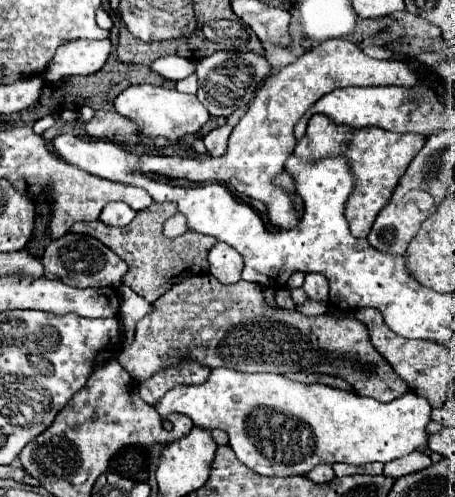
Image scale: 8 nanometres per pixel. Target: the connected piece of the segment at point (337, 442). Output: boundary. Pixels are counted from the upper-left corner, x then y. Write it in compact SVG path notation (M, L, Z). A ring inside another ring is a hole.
M214 368L204 384L180 386L164 394L164 398L158 402L158 412L160 416L168 416L172 412L184 414L198 428L222 428L230 438L230 448L242 464L262 476L286 478L306 476L320 464L390 462L392 458L414 452L418 446L426 448L426 424L430 422L432 408L414 392L384 404L374 398L336 390L324 384L302 384L280 374L246 374L232 368Z

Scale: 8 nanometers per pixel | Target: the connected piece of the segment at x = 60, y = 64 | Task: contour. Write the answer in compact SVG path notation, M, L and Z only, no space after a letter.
M68 40L58 46L40 78L56 82L62 76L88 76L98 72L110 54L110 40Z

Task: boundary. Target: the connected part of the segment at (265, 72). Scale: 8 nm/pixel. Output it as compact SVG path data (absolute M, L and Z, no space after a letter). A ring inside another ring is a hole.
M218 50L210 56L204 56L196 62L198 74L198 98L208 108L212 116L230 116L236 108L246 108L254 98L258 84L270 76L272 66L268 60L256 52L236 52L236 50Z

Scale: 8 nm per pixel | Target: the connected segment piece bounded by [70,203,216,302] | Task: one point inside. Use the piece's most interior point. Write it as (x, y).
(156, 263)

